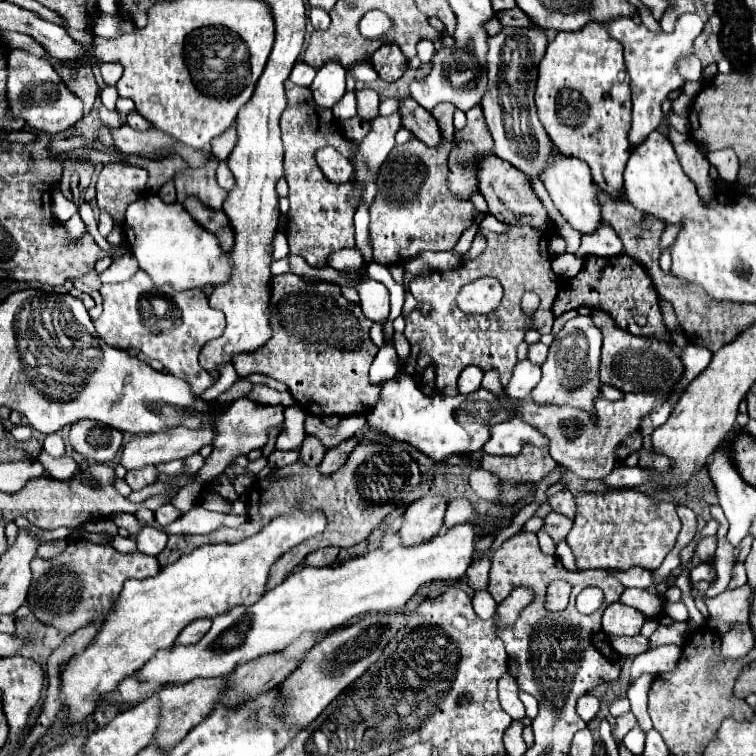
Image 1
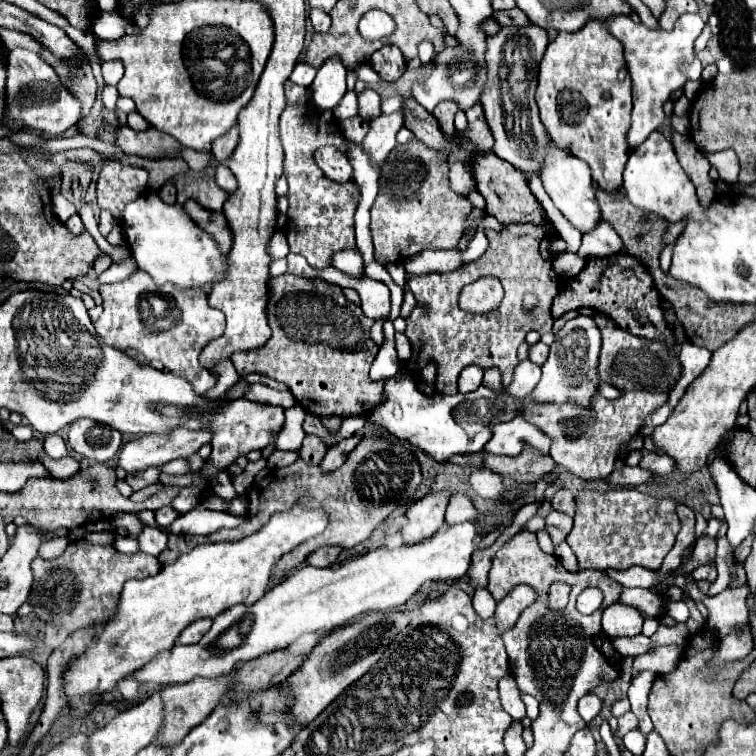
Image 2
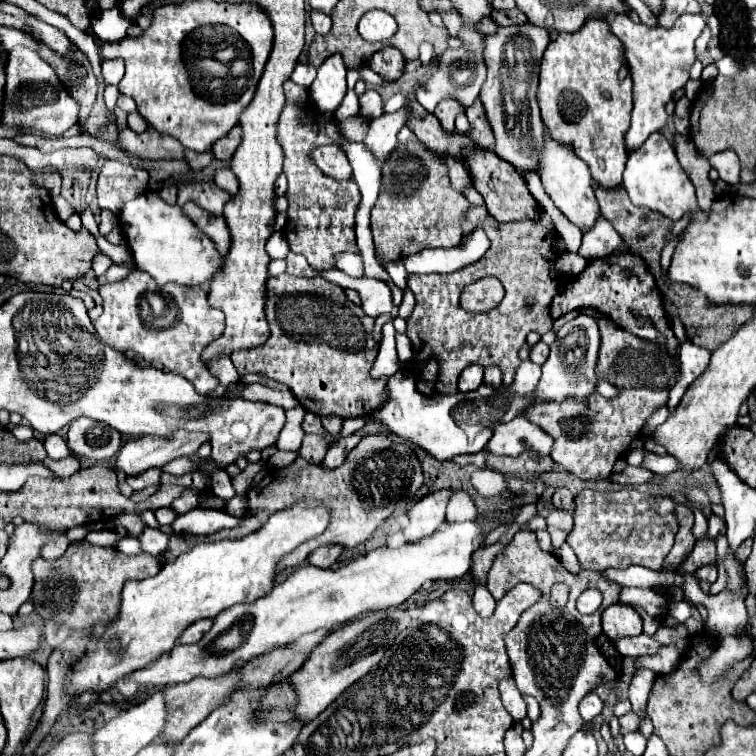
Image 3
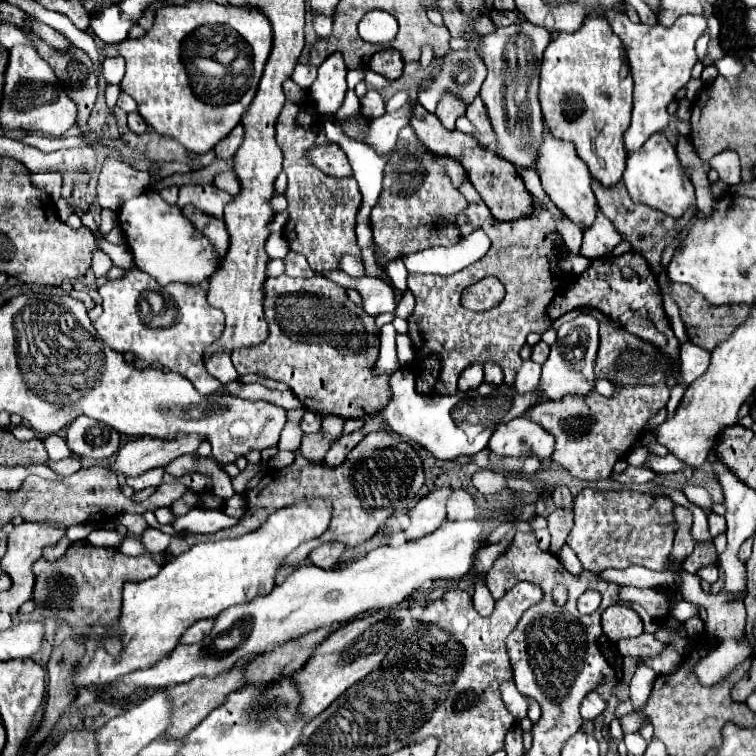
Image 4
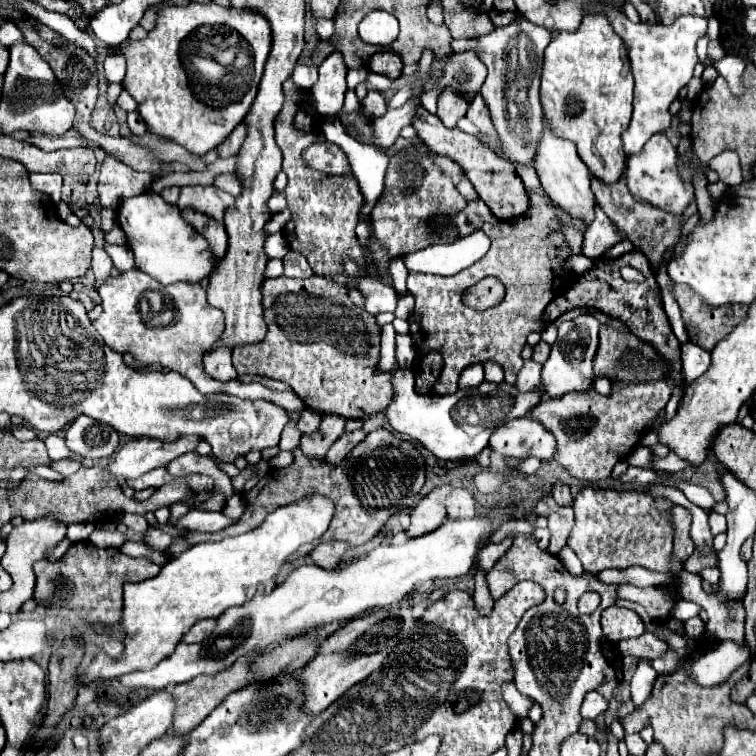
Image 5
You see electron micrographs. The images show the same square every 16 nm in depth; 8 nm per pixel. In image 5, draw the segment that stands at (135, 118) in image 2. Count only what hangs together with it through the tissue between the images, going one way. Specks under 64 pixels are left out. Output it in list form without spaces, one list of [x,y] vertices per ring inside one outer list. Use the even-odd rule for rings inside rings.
[[[130,112],[130,114],[128,114],[128,128],[130,128],[130,132],[132,132],[134,136],[144,136],[144,134],[148,132],[148,128],[146,128],[146,124],[144,124],[144,120],[140,118],[138,112]]]

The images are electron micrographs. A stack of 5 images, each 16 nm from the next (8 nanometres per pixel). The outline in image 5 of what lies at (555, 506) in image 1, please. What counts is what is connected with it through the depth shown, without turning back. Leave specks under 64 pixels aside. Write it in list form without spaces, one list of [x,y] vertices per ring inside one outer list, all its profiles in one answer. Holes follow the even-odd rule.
[[[558,480],[558,482],[552,486],[552,496],[554,496],[554,500],[556,500],[560,506],[570,506],[570,504],[572,504],[570,486],[564,484],[562,480]]]

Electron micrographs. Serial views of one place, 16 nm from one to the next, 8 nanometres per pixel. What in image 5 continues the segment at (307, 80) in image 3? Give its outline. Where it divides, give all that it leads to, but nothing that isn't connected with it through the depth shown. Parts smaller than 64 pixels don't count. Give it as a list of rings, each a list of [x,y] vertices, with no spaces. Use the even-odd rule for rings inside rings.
[[[296,64],[294,72],[292,72],[292,80],[294,80],[296,86],[300,86],[300,88],[312,88],[312,86],[318,82],[318,68],[316,68],[316,66]]]

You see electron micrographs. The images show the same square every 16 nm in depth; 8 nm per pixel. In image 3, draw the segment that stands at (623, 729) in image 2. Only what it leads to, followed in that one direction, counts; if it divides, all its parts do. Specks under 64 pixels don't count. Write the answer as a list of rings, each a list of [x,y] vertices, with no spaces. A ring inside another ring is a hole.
[[[628,712],[626,716],[620,716],[620,730],[622,734],[628,734],[628,732],[636,732],[640,728],[640,716],[634,714],[634,712]]]

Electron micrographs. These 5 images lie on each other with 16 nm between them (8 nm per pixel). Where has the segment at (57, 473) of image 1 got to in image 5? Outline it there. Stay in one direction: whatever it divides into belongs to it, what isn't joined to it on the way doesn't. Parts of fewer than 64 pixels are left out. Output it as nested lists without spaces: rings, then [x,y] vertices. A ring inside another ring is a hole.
[[[68,458],[68,460],[58,460],[56,464],[52,464],[52,468],[54,468],[56,472],[60,472],[64,478],[72,476],[74,472],[78,472],[80,466],[82,466],[82,464],[76,462],[76,460],[72,460],[72,458]]]

